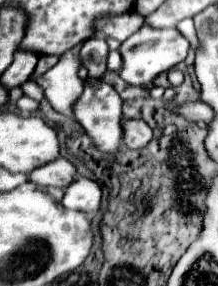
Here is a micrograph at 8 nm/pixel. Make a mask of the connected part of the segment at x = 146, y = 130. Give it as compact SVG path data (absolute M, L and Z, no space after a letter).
M123 119L121 127L123 127L123 145L129 149L141 149L153 137L151 127L141 119Z

